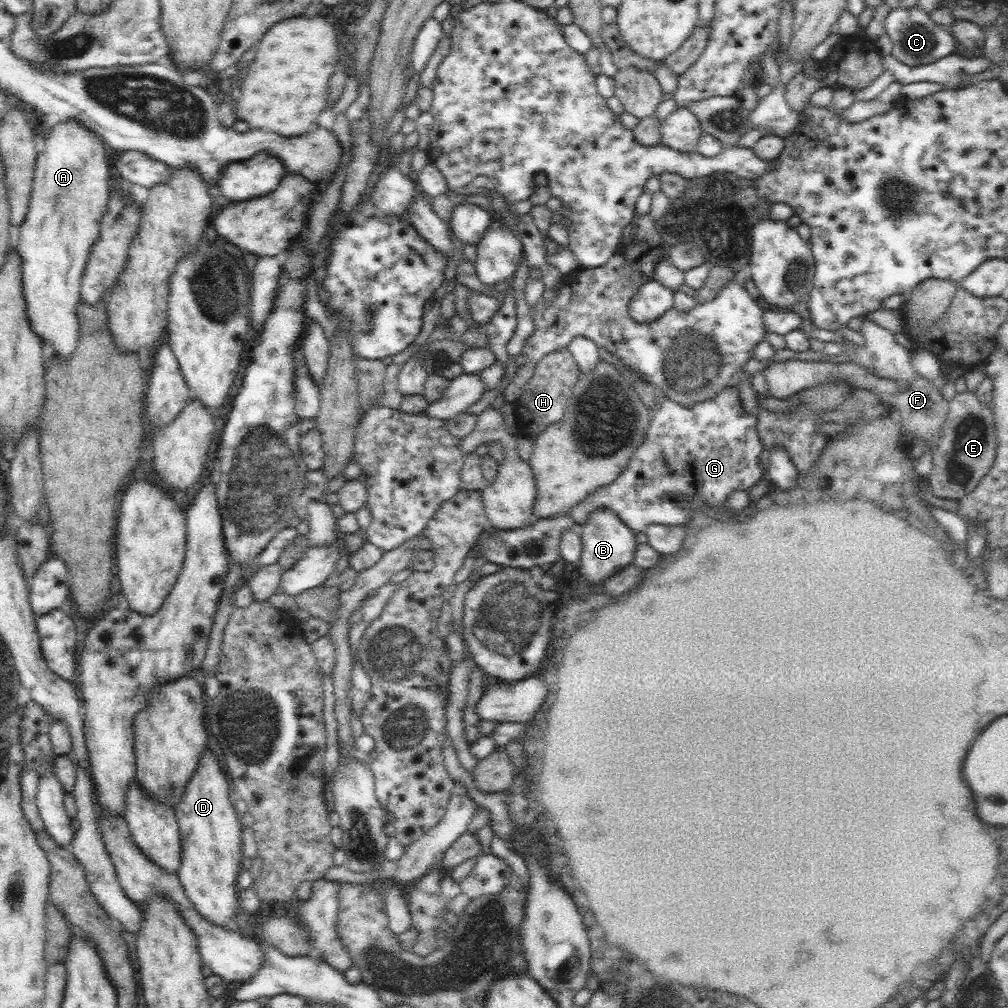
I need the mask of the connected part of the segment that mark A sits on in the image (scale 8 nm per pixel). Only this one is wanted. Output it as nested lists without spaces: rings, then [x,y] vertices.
[[[76,119],[57,123],[46,137],[45,148],[36,158],[32,192],[26,220],[19,226],[16,251],[22,257],[22,288],[30,327],[43,343],[50,342],[60,360],[76,351],[80,322],[76,306],[81,299],[82,275],[90,256],[90,249],[98,240],[101,220],[107,211],[113,187],[104,141],[90,127]]]

